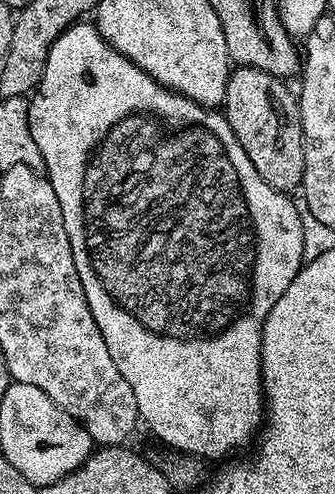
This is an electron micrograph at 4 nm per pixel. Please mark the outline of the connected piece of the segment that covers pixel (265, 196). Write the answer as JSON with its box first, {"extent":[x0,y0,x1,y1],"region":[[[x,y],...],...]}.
{"extent":[29,22,305,462],"region":[[[77,22],[77,23],[75,23],[75,24],[71,24],[71,26],[70,26],[70,27],[69,27],[69,28],[68,28],[68,29],[67,29],[67,30],[66,30],[66,31],[65,31],[65,32],[64,32],[64,33],[62,33],[62,35],[61,35],[61,36],[60,36],[60,37],[58,37],[58,39],[57,39],[57,40],[55,40],[55,42],[53,42],[53,43],[52,43],[52,45],[51,45],[51,46],[50,46],[50,54],[49,54],[49,55],[48,55],[48,57],[47,57],[47,58],[46,58],[46,70],[45,70],[45,71],[44,71],[44,73],[43,73],[43,74],[42,74],[42,78],[41,78],[41,79],[40,79],[40,84],[39,84],[39,85],[38,85],[38,87],[36,87],[36,90],[35,90],[35,92],[33,92],[33,93],[31,93],[31,96],[30,96],[30,106],[29,106],[29,126],[30,126],[30,132],[32,132],[32,134],[33,134],[33,136],[34,136],[34,140],[35,140],[35,142],[37,142],[37,144],[38,144],[38,149],[39,149],[39,150],[41,150],[41,152],[42,152],[42,158],[43,158],[43,159],[44,159],[44,160],[45,160],[45,168],[44,168],[44,172],[45,172],[45,173],[46,173],[46,175],[47,175],[47,177],[48,177],[48,181],[50,181],[50,183],[51,183],[51,184],[52,184],[52,185],[53,185],[53,186],[54,186],[54,194],[58,194],[58,206],[62,206],[62,222],[63,222],[63,223],[64,223],[64,225],[65,225],[65,226],[66,226],[66,238],[70,238],[70,250],[71,250],[71,251],[72,251],[72,253],[73,253],[73,254],[74,254],[74,266],[75,266],[75,267],[76,267],[76,269],[77,269],[77,270],[78,270],[78,278],[79,278],[79,279],[80,279],[80,281],[81,281],[81,282],[82,282],[82,290],[83,290],[83,291],[84,291],[84,293],[85,293],[85,294],[86,294],[86,302],[87,302],[87,303],[88,303],[88,305],[89,305],[89,306],[90,306],[90,314],[94,314],[94,322],[98,322],[98,330],[102,330],[102,338],[103,338],[103,340],[105,340],[105,342],[106,342],[106,350],[110,350],[110,358],[114,358],[114,366],[118,366],[118,374],[122,374],[122,378],[126,378],[126,382],[130,382],[130,390],[134,390],[134,402],[135,402],[135,403],[136,403],[136,415],[137,415],[137,417],[139,417],[139,419],[140,419],[140,420],[141,420],[141,421],[142,421],[142,424],[143,424],[143,427],[144,427],[144,424],[145,424],[145,426],[146,426],[146,427],[148,427],[148,428],[149,428],[149,430],[150,430],[150,431],[152,431],[152,432],[153,432],[153,434],[154,434],[154,435],[156,435],[156,436],[157,436],[157,438],[158,438],[158,439],[160,439],[160,440],[161,440],[161,442],[162,442],[162,443],[164,443],[164,444],[161,444],[161,445],[164,445],[164,446],[167,446],[167,447],[168,447],[168,448],[169,448],[169,449],[172,449],[172,450],[175,450],[175,451],[177,451],[177,452],[185,452],[185,453],[186,453],[186,455],[187,455],[187,456],[194,456],[194,457],[197,457],[197,458],[199,458],[199,459],[200,459],[200,460],[201,460],[201,461],[204,461],[204,462],[207,462],[207,460],[220,460],[220,459],[221,459],[221,460],[220,460],[220,461],[223,461],[223,460],[224,460],[224,459],[225,459],[225,458],[228,458],[228,457],[224,457],[224,458],[223,458],[223,456],[228,456],[228,455],[230,455],[230,454],[231,454],[231,452],[236,452],[236,451],[238,451],[238,450],[239,450],[239,448],[244,448],[244,447],[246,447],[246,446],[247,446],[247,444],[248,444],[248,443],[250,443],[250,442],[251,442],[251,440],[252,440],[252,435],[254,435],[254,436],[253,436],[253,440],[254,440],[254,437],[255,437],[255,436],[256,436],[256,435],[257,435],[257,433],[259,433],[259,432],[260,432],[260,431],[261,431],[261,428],[262,428],[262,421],[263,421],[263,420],[264,420],[264,419],[265,419],[265,416],[266,416],[266,401],[265,401],[265,398],[264,398],[264,383],[263,383],[263,382],[262,382],[262,378],[261,378],[261,377],[260,377],[260,351],[261,351],[261,350],[262,350],[262,326],[263,326],[263,325],[264,325],[264,319],[265,319],[265,318],[266,318],[266,314],[270,314],[270,310],[272,310],[272,309],[273,309],[273,308],[274,308],[274,302],[278,302],[278,298],[282,298],[282,294],[283,294],[283,292],[284,292],[284,291],[286,291],[286,286],[290,286],[290,282],[294,282],[294,278],[295,278],[295,277],[296,277],[296,275],[297,275],[297,274],[298,274],[298,273],[300,273],[300,270],[301,270],[301,267],[302,267],[302,265],[303,265],[303,264],[304,264],[304,263],[305,263],[305,260],[304,260],[304,258],[303,258],[303,252],[302,252],[302,220],[301,220],[301,219],[300,219],[300,217],[299,217],[299,214],[298,214],[298,210],[296,210],[296,209],[295,209],[295,206],[294,206],[294,202],[293,202],[293,201],[292,201],[292,197],[291,197],[291,195],[288,195],[288,194],[285,194],[285,193],[282,193],[282,192],[279,192],[279,191],[278,191],[278,190],[274,190],[274,186],[266,186],[266,182],[262,182],[262,178],[261,178],[261,177],[260,177],[260,176],[259,176],[259,174],[258,174],[258,170],[254,170],[254,162],[250,162],[250,158],[246,158],[246,150],[242,150],[242,146],[241,146],[241,145],[240,145],[240,143],[239,143],[239,142],[238,142],[238,138],[234,138],[234,130],[230,130],[230,126],[229,126],[229,125],[228,125],[228,123],[227,123],[227,122],[226,122],[226,118],[225,118],[225,117],[224,117],[224,113],[223,113],[223,111],[220,111],[220,110],[217,110],[217,109],[214,109],[214,108],[203,108],[203,106],[201,106],[201,104],[199,104],[199,103],[198,103],[198,102],[194,102],[194,101],[193,101],[193,100],[191,100],[191,99],[190,99],[190,98],[186,98],[186,97],[185,97],[185,96],[184,96],[184,95],[182,95],[182,93],[181,93],[181,92],[174,92],[174,91],[172,91],[172,89],[171,89],[171,88],[164,88],[164,87],[162,87],[162,85],[160,85],[160,84],[159,84],[159,83],[158,83],[158,82],[157,82],[157,80],[155,80],[155,79],[154,79],[154,78],[150,78],[150,74],[149,74],[149,73],[148,73],[148,72],[143,72],[143,70],[142,70],[142,69],[141,69],[141,68],[140,68],[140,67],[138,67],[138,66],[137,66],[137,65],[136,65],[136,64],[131,64],[131,63],[130,63],[130,62],[129,62],[129,61],[128,61],[128,59],[126,59],[126,58],[125,58],[125,57],[124,57],[124,56],[123,56],[123,55],[122,55],[122,54],[118,54],[118,50],[114,50],[114,49],[113,49],[113,48],[112,48],[112,47],[110,47],[110,45],[108,45],[108,44],[107,44],[107,43],[106,43],[106,42],[105,42],[105,40],[104,40],[104,39],[103,39],[103,38],[102,38],[102,34],[101,34],[101,33],[100,33],[100,31],[98,31],[98,30],[97,30],[97,29],[96,29],[96,26],[95,26],[95,23],[92,23],[92,22]]]}

